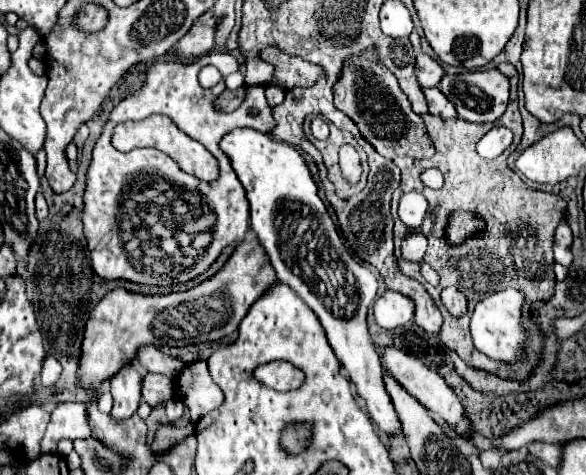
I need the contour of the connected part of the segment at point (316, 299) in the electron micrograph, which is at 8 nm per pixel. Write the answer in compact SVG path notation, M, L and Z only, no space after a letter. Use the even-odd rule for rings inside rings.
M252 128L232 130L230 134L226 134L222 138L220 148L232 160L238 180L242 182L242 186L246 190L246 198L250 202L250 226L256 232L258 240L264 244L268 256L270 256L270 262L278 274L278 280L282 284L288 284L312 308L312 312L318 316L318 320L328 336L328 342L330 342L336 358L348 370L350 380L356 386L356 392L364 398L370 418L378 424L380 430L396 436L400 432L400 420L396 416L396 410L392 406L388 392L384 390L380 356L376 352L372 336L368 334L368 324L366 324L368 308L376 298L378 280L376 280L374 272L370 268L362 266L360 262L356 262L354 256L348 252L348 248L344 246L332 216L328 214L324 202L318 196L318 186L312 178L312 172L310 172L304 156L294 146L274 140L268 134L256 132Z

